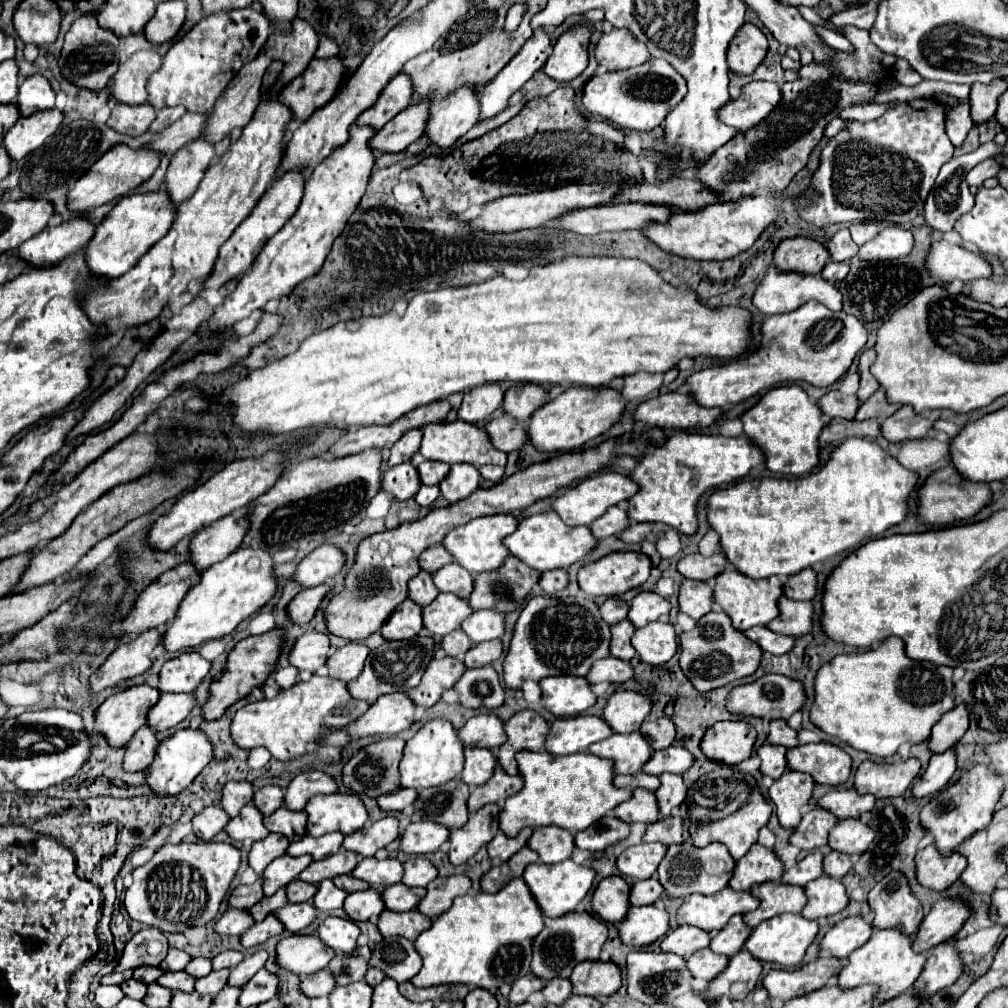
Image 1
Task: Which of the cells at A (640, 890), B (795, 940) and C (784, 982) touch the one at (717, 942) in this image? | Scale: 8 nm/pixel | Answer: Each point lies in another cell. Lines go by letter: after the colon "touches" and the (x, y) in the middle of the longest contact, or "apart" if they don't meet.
A: apart
B: touches (746, 938)
C: apart

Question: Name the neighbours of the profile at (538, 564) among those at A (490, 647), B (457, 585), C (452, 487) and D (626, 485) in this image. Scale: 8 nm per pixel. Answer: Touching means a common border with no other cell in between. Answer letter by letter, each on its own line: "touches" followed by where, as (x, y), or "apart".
A: apart
B: apart
C: apart
D: touches (564, 522)

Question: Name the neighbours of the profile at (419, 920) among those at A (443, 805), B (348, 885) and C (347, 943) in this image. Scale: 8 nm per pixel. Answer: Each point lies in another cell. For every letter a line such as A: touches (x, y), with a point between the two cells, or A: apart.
A: apart
B: apart
C: apart

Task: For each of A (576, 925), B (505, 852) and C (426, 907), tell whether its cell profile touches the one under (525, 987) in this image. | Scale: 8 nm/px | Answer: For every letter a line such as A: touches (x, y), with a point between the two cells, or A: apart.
A: touches (537, 976)
B: apart
C: apart

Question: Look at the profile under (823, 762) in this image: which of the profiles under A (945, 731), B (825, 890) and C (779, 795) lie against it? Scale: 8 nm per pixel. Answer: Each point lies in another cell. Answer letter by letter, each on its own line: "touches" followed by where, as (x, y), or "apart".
A: apart
B: apart
C: touches (803, 772)

